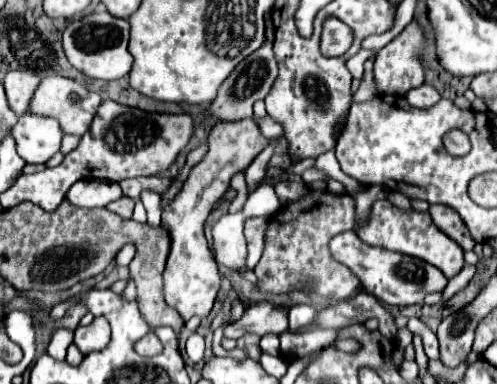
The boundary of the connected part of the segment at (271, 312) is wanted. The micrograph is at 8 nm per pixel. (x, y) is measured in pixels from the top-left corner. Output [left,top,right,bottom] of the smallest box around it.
[224,301,288,339]

